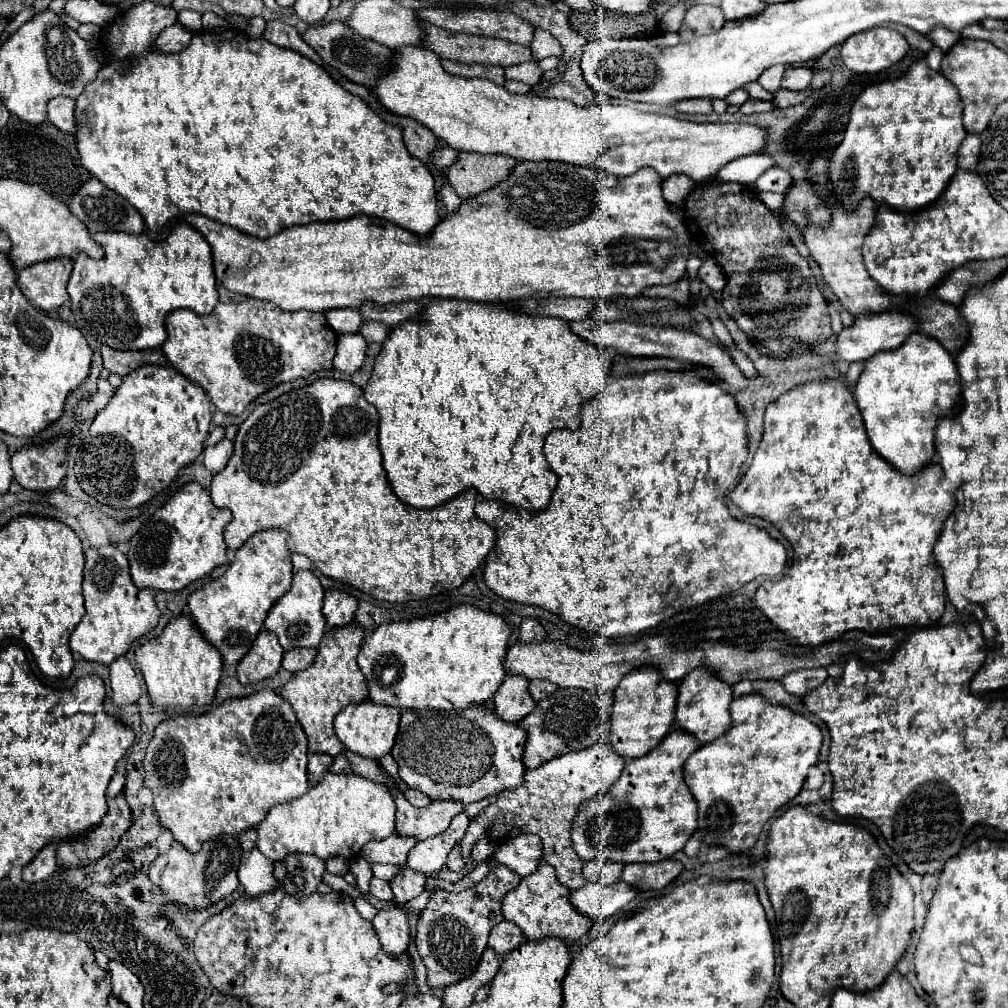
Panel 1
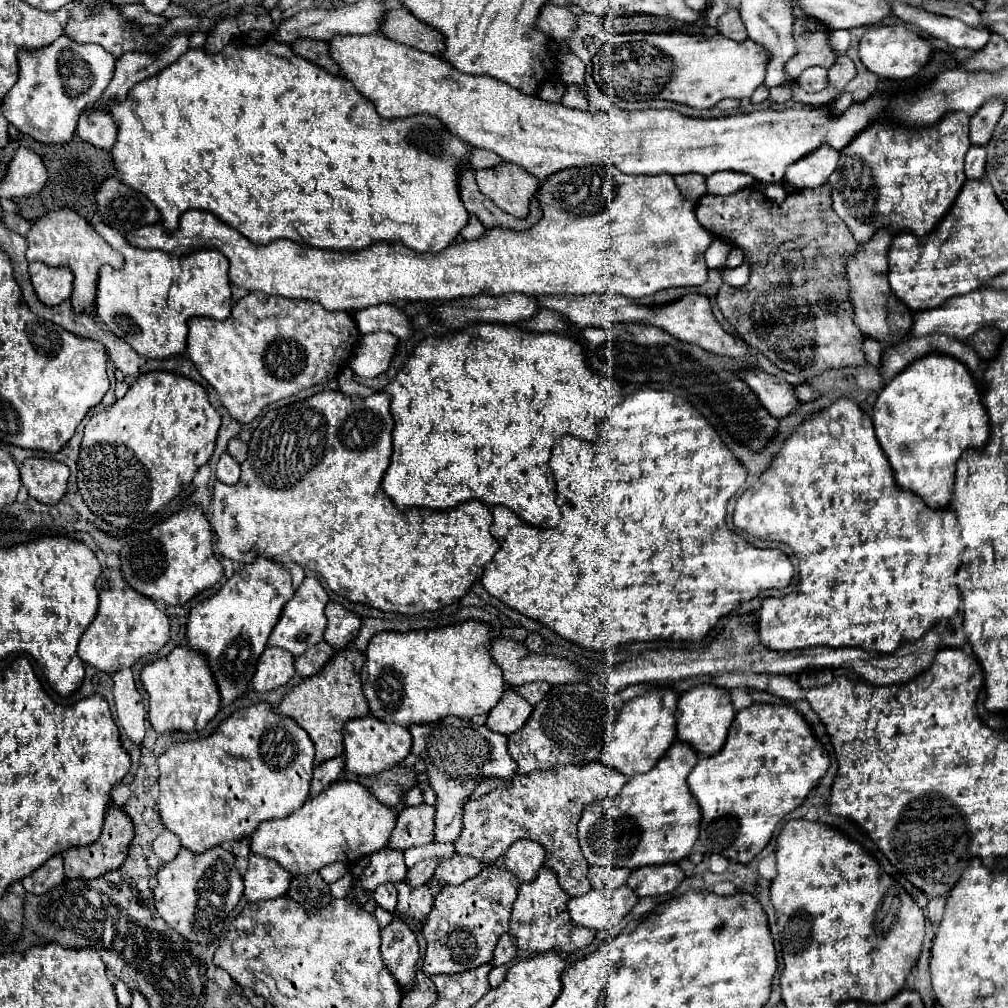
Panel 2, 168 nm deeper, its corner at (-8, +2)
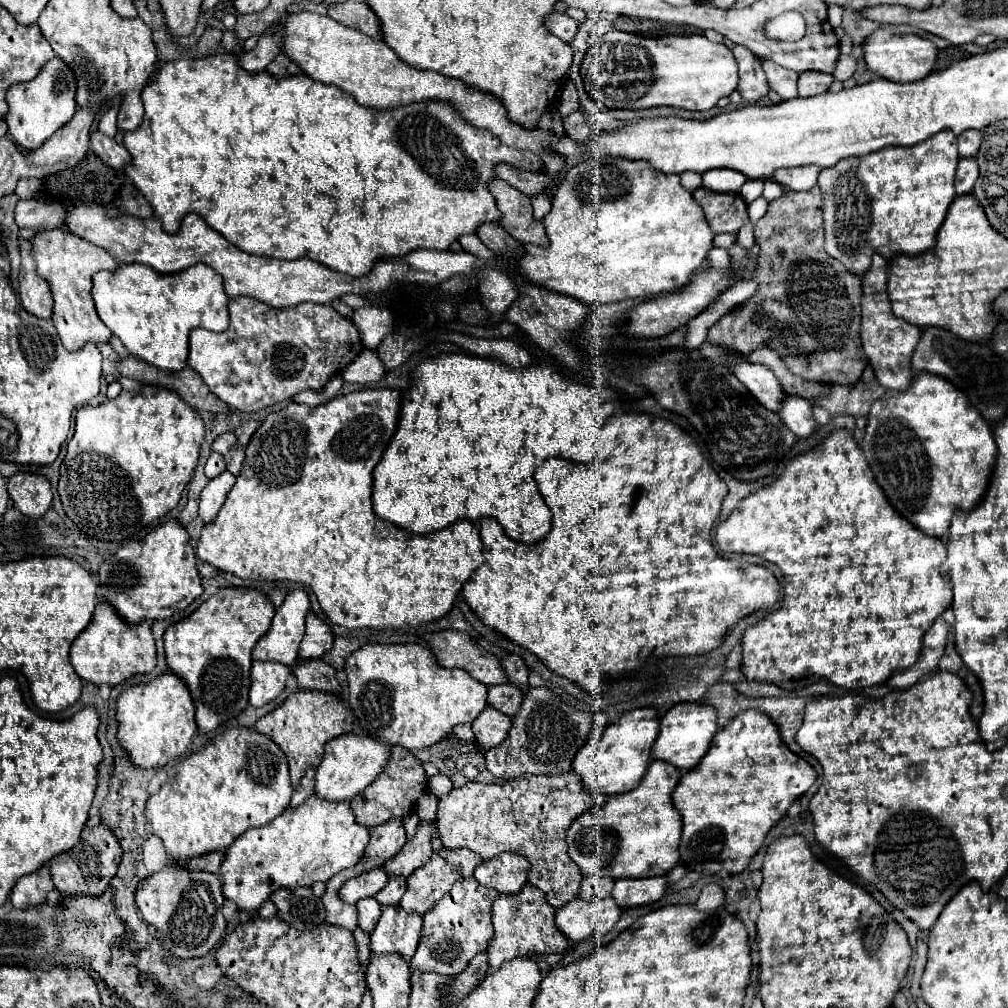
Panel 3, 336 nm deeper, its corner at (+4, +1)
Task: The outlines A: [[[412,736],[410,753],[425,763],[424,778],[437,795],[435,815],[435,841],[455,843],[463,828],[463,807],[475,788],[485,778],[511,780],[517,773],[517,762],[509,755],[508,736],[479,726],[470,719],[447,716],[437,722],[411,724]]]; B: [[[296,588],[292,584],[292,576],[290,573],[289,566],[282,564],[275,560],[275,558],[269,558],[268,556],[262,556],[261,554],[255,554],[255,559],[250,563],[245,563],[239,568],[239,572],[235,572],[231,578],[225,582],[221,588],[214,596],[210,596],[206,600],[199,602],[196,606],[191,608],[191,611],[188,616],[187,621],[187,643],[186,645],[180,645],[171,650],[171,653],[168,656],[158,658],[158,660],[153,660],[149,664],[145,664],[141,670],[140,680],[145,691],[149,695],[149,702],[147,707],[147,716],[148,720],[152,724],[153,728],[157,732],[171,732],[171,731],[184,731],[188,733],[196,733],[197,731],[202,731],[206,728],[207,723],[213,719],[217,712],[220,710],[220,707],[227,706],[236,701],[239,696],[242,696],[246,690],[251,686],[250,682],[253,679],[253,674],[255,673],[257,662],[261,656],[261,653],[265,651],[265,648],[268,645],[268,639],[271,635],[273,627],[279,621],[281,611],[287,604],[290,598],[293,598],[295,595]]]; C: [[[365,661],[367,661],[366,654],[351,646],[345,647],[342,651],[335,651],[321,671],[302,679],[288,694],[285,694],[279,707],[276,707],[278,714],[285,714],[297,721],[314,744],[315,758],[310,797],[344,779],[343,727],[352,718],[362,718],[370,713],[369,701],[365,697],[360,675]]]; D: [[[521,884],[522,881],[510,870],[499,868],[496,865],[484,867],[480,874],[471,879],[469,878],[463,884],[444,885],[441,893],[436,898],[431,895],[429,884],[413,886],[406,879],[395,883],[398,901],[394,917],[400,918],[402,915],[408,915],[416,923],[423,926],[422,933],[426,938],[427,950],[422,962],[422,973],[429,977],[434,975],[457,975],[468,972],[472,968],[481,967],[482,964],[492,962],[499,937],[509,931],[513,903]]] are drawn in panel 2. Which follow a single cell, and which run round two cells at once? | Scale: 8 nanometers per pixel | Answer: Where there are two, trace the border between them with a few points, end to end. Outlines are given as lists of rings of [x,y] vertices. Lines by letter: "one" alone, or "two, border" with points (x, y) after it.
A: one
B: two, border (186, 645), (193, 649), (199, 649), (206, 656), (208, 666), (218, 687), (221, 706)
C: two, border (343, 756), (329, 758), (314, 767)
D: two, border (434, 898), (433, 906), (421, 923)

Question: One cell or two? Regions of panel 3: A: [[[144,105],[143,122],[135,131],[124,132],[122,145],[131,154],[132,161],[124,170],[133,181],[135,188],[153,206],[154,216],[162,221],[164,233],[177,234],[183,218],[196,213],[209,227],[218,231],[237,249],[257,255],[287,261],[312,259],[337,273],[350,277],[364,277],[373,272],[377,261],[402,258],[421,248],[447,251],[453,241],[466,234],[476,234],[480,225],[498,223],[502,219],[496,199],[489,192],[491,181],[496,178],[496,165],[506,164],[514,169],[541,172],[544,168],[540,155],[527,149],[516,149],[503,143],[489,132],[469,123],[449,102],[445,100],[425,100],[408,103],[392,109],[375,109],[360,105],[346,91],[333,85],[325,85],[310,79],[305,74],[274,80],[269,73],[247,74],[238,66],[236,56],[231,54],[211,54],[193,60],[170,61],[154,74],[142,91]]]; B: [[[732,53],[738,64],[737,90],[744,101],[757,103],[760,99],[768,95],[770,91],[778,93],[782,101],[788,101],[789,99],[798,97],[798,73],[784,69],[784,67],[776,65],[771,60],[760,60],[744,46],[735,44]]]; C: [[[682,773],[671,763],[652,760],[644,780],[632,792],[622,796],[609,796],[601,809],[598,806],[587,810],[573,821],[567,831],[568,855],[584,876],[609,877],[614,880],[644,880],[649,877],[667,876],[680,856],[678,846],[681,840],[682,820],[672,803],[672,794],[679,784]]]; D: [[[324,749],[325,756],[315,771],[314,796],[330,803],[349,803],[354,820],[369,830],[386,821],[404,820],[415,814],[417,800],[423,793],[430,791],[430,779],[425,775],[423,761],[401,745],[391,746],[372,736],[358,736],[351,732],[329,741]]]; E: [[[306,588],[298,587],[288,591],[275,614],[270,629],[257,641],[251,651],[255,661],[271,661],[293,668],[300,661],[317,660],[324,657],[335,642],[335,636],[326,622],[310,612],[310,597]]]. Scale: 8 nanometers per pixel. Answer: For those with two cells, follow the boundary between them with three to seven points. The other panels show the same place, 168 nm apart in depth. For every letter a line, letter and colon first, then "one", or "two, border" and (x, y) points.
A: one
B: two, border (761, 60), (762, 71), (770, 90)
C: one
D: two, border (392, 746), (388, 750), (389, 755), (384, 766), (375, 778), (348, 802)
E: two, border (309, 611), (305, 615), (304, 633), (297, 652), (298, 659)

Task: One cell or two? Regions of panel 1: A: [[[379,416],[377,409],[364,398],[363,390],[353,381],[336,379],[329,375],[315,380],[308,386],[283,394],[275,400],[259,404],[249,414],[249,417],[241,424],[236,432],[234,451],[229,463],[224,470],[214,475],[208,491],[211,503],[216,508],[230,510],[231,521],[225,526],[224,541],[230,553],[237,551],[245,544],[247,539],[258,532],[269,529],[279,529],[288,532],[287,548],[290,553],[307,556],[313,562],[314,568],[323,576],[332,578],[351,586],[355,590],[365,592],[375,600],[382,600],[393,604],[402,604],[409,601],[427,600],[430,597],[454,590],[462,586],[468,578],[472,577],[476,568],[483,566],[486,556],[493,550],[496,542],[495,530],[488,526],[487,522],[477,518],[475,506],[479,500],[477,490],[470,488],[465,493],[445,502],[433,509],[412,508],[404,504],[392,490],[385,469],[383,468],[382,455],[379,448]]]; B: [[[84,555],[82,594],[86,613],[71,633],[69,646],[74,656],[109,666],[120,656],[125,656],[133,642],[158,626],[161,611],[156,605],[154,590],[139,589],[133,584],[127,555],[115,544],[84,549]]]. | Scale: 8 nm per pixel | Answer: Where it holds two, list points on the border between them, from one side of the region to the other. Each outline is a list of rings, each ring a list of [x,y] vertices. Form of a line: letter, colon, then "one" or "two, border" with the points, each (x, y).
A: one
B: one

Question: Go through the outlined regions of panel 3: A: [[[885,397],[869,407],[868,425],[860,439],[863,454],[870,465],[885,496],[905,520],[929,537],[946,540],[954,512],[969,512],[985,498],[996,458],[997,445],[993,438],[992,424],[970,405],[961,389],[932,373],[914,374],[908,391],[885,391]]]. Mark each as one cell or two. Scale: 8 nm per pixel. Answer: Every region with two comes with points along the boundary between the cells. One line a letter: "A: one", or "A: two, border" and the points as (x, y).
A: one

